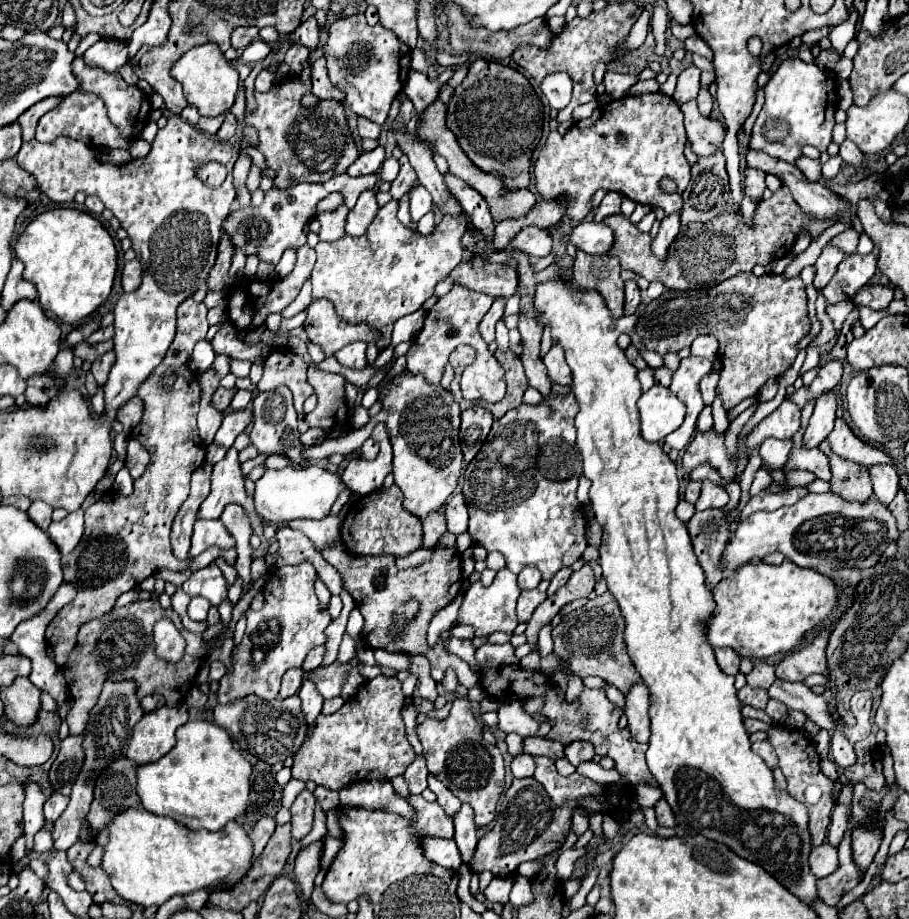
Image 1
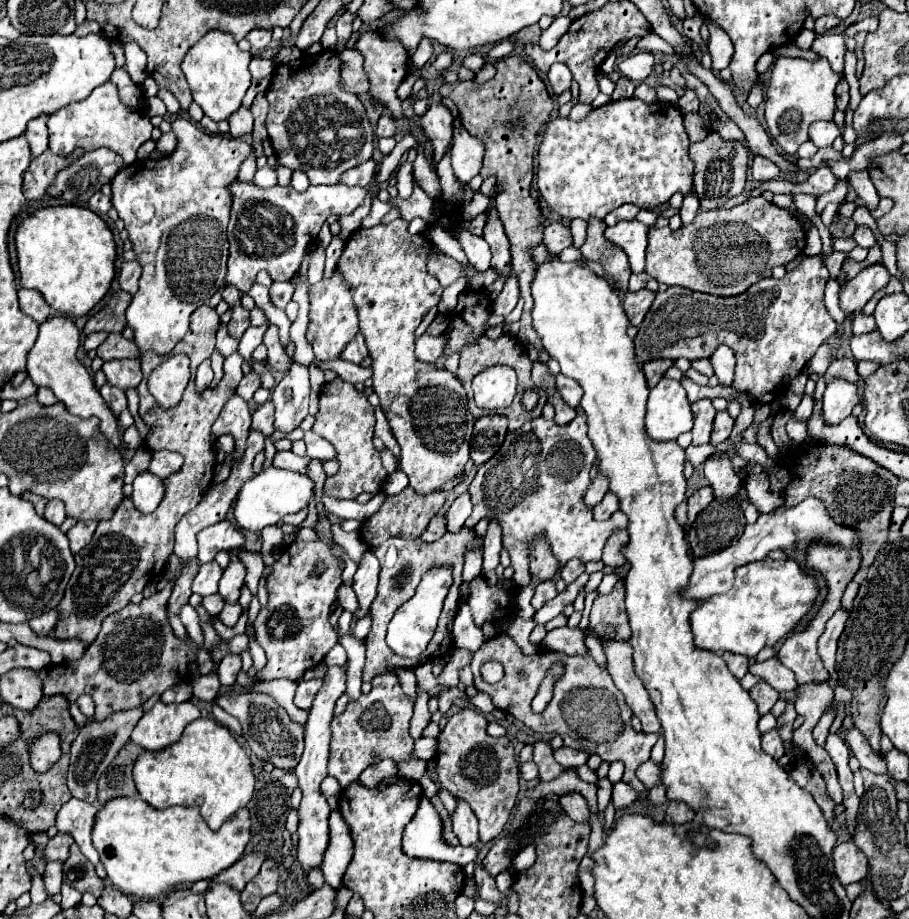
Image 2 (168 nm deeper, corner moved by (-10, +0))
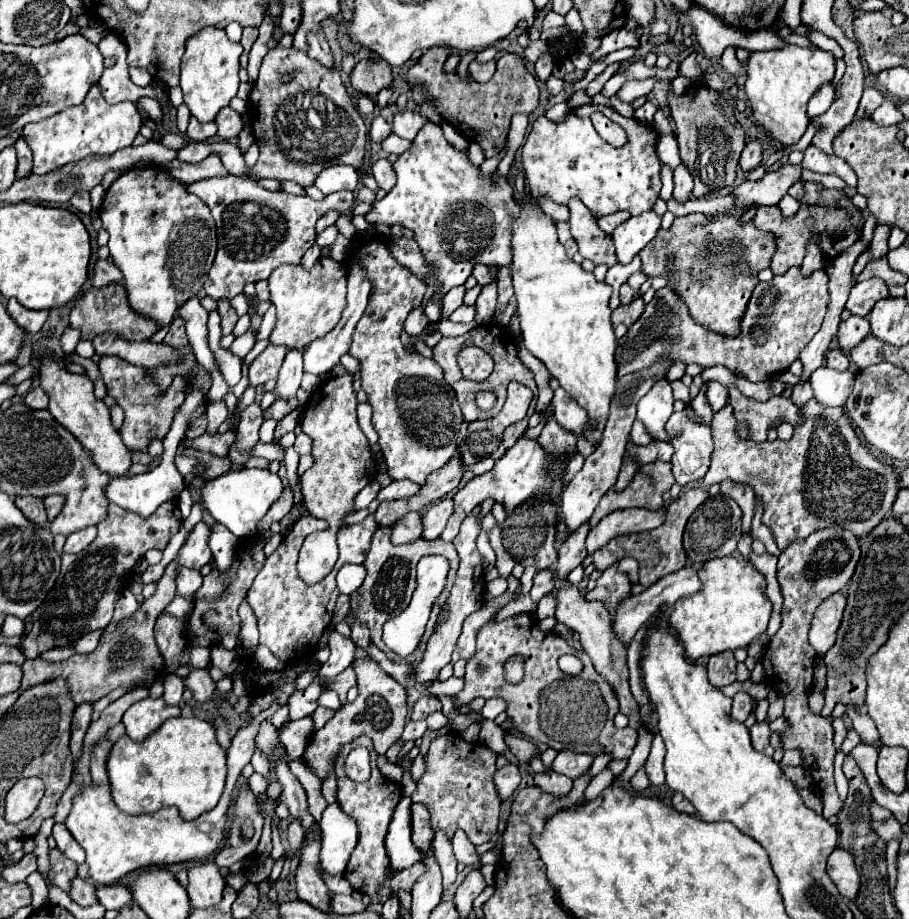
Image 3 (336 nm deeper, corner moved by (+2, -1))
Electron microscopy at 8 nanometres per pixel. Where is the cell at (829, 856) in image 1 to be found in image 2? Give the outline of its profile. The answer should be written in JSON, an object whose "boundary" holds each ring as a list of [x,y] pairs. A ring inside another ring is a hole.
{"boundary":[[[844,842],[834,848],[834,868],[844,886],[868,878],[868,860],[852,842]]]}

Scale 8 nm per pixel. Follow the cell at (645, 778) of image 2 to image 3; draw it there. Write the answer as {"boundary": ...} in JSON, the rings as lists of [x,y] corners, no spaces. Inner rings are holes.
{"boundary":[[[656,733],[654,741],[652,741],[650,757],[644,763],[644,771],[646,771],[652,785],[662,785],[664,783],[664,755],[666,755],[666,749],[664,749],[662,737]]]}

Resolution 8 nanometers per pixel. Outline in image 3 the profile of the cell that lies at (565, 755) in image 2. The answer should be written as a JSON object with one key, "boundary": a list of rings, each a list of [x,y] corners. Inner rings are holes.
{"boundary":[[[560,751],[556,755],[556,759],[552,761],[552,767],[556,773],[562,773],[570,779],[582,775],[584,771],[590,769],[592,765],[592,755],[586,755],[586,753],[572,753],[572,751]]]}

